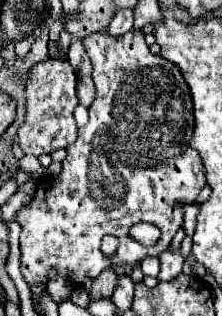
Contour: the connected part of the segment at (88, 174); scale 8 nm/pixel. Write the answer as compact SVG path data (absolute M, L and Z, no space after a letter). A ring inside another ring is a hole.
M130 29L120 39L112 39L104 31L92 33L82 39L82 43L94 63L92 79L96 85L96 99L88 109L90 121L78 129L76 143L66 149L68 155L62 161L60 175L40 179L34 199L16 217L22 227L20 269L32 293L38 293L38 285L46 283L50 267L56 267L60 275L80 285L86 275L98 277L100 271L110 269L112 265L136 265L144 257L156 257L170 245L174 233L182 227L180 203L194 203L206 185L200 153L190 147L194 135L194 105L182 71L162 55L150 53L142 29ZM142 221L160 229L162 235L154 245L142 245L130 237L130 227ZM104 235L114 235L120 241L120 247L112 257L106 257L100 251Z

